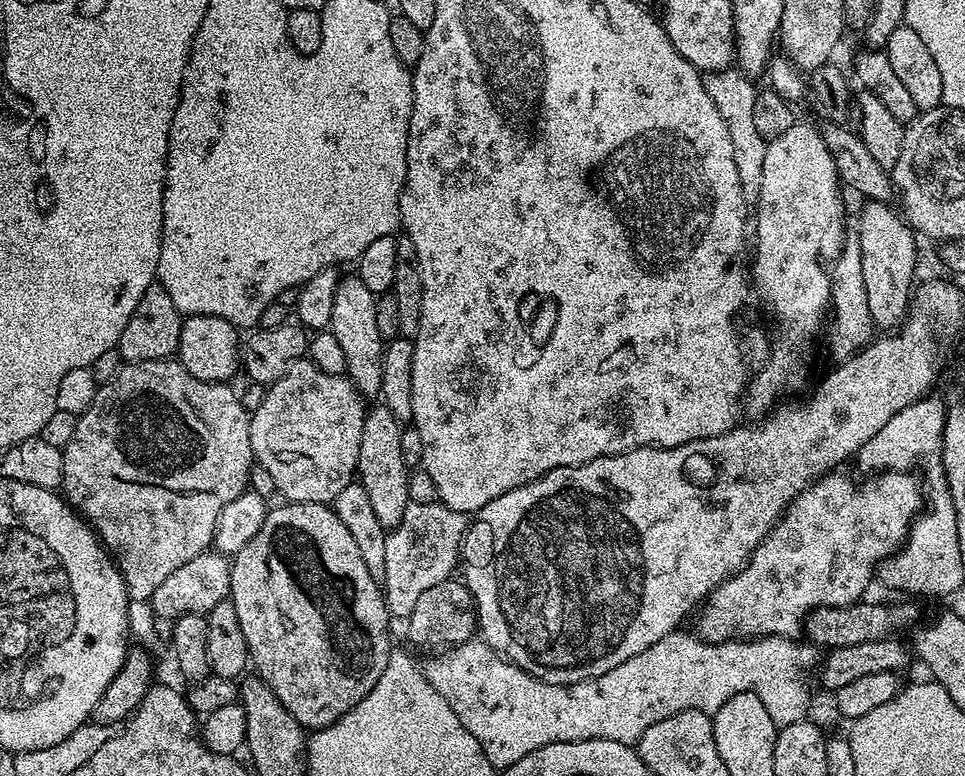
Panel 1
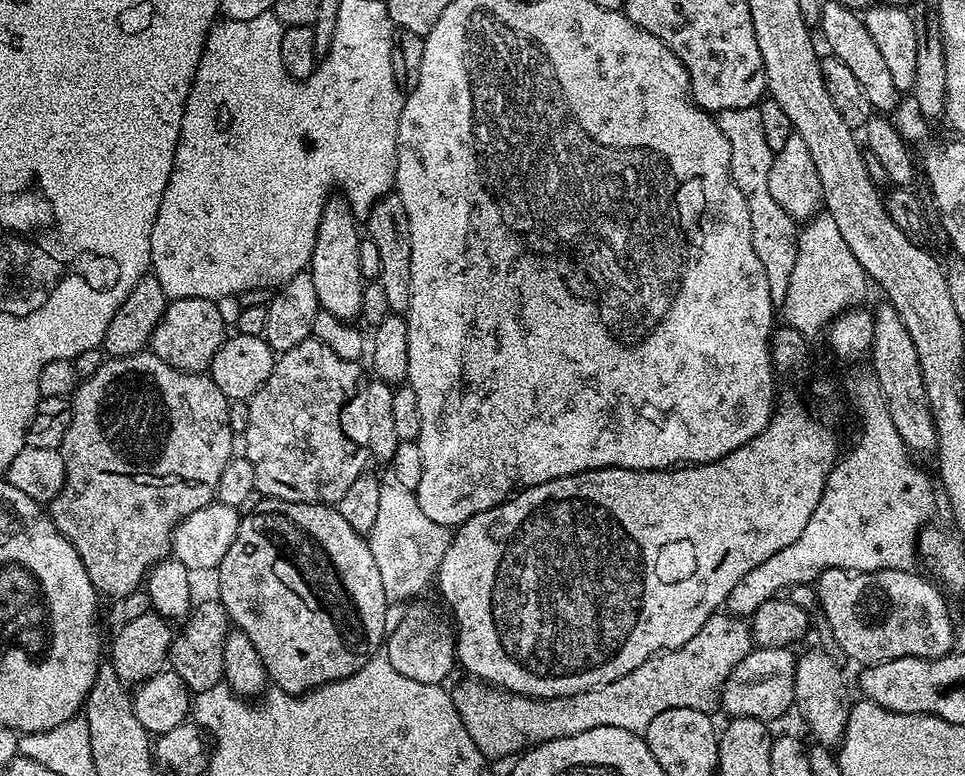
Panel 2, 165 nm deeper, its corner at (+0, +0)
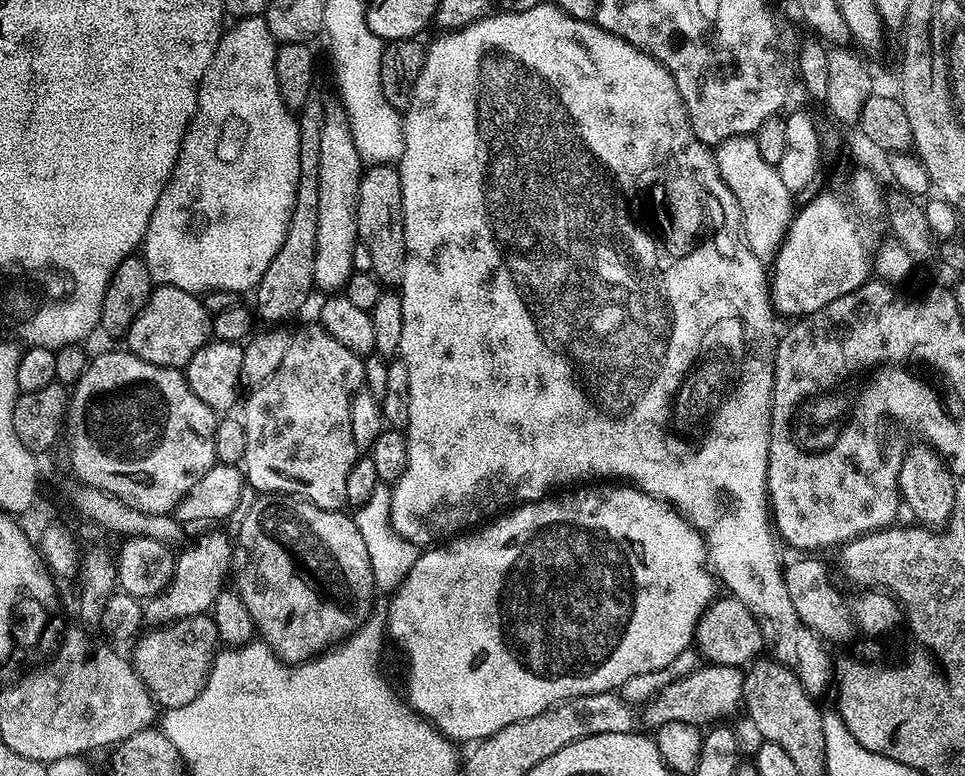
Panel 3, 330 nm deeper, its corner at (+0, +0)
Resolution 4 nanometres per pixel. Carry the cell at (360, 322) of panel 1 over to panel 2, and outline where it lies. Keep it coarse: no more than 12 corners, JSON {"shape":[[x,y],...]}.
{"shape":[[347,203],[325,207],[310,271],[323,311],[355,321],[366,279]]}

